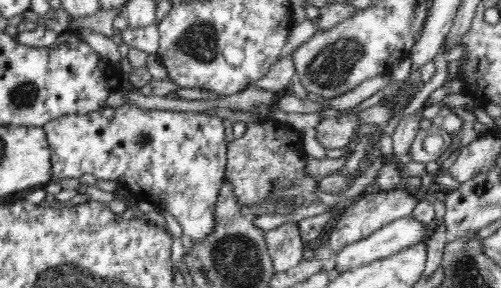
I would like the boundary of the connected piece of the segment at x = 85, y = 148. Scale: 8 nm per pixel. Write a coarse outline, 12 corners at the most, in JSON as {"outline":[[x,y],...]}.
{"outline":[[131,103],[45,127],[56,180],[121,182],[204,241],[229,125]]}

